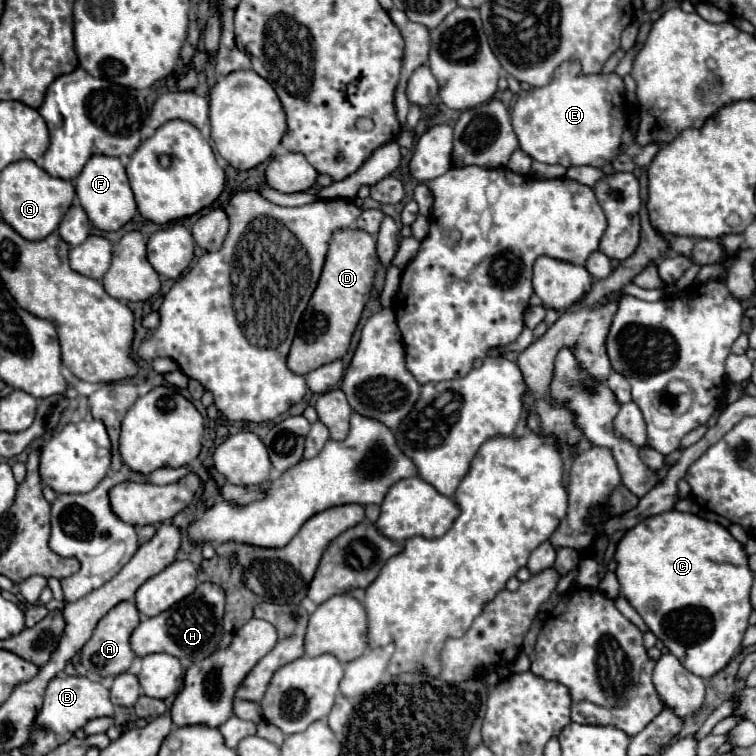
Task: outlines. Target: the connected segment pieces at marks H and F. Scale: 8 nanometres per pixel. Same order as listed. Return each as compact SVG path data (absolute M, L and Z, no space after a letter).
M200 583L192 595L170 607L168 611L144 619L132 633L132 651L138 657L150 653L170 653L184 663L202 661L218 649L222 637L222 615L224 615L224 589L212 583Z
M94 155L76 177L76 195L80 199L80 205L88 213L90 221L102 231L118 231L136 213L134 193L130 189L130 181L126 177L124 165L118 157Z

